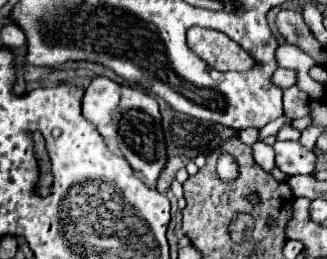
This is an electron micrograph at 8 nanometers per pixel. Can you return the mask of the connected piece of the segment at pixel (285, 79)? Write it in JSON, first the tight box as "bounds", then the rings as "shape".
{"bounds":[273,68,297,88],"shape":[[[279,68],[279,70],[273,74],[273,82],[275,82],[279,88],[295,86],[295,84],[297,84],[297,72],[287,70],[287,68]]]}

